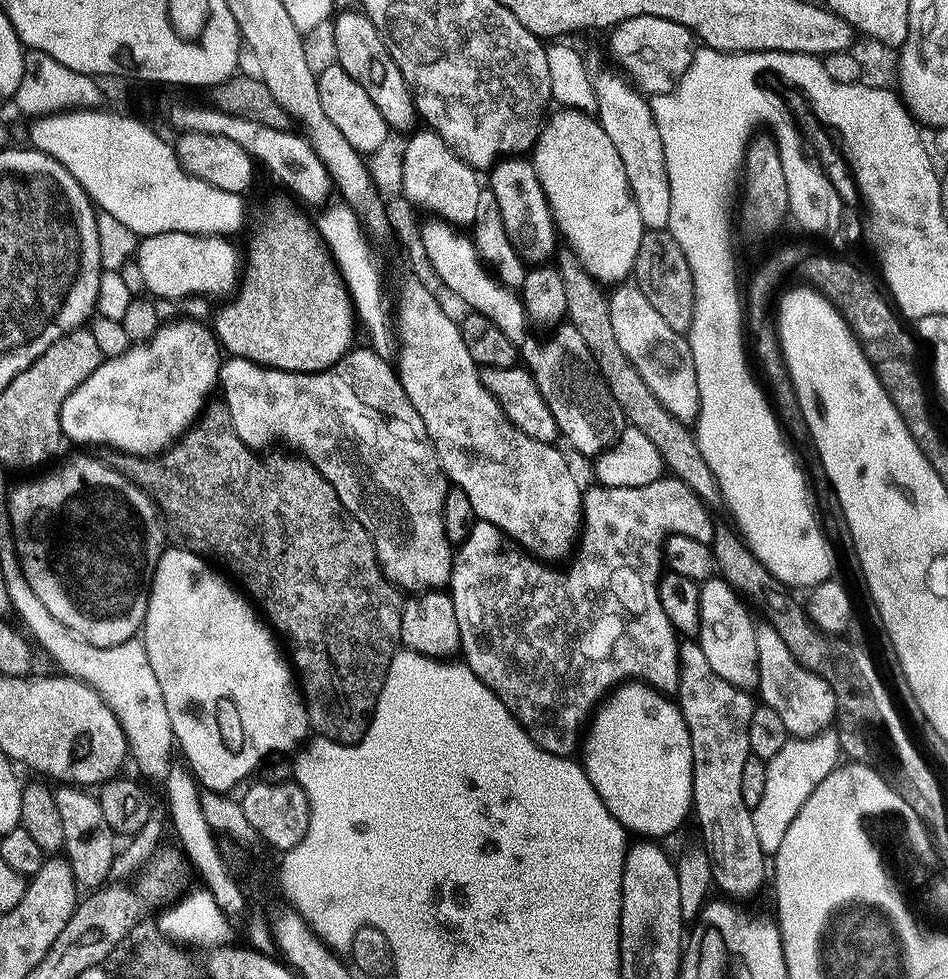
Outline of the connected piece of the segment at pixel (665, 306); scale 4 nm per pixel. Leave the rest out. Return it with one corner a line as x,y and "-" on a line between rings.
645,231
642,238
642,250
638,250
634,284
646,294
650,306
658,310
658,314
673,330
682,333
692,331
694,322
696,291
694,290
694,274
690,270
690,262
686,254
682,254
682,246
672,237
671,232

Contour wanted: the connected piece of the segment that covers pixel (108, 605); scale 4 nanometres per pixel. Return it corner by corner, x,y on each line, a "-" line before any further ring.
95,455
80,456
73,464
50,473
44,481
32,480
21,488
13,487
8,497
8,509
15,535
16,552
26,582
29,583
30,590
34,590
34,594
45,603
50,614
56,616
58,622
64,623
70,630
79,634
86,633
86,637
94,646
102,648
121,646
137,639
143,633
144,623
148,617
148,603
152,597
152,581
156,579
156,571
166,551
166,543
164,544
166,524
160,509
156,507
156,501
151,496
145,494
129,476
118,474
118,470
110,470
110,466
103,464

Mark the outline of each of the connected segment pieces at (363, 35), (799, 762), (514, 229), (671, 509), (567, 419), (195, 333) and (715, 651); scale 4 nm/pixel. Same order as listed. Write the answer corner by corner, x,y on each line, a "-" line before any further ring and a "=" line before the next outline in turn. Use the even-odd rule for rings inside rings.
360,10
342,14
340,12
335,17
331,28
332,40
336,43
335,63
338,67
346,70
346,74
350,74
350,78
354,78
354,82
358,82
358,86
362,86
362,90
366,90
366,94
370,94
374,106
378,106
378,110
382,110
382,118
386,118
389,129
396,131
397,128
400,132
409,131
408,133
411,133
417,127
415,124
418,124
416,99
413,98
408,83
402,78
402,72
398,70
390,50
378,34
374,22
370,22
370,18
=
829,730
809,740
789,739
788,745
778,753
778,758
767,761
768,773
764,776
764,797
756,804
756,813
751,813
750,824
756,827
755,843
765,854
774,854
782,846
794,818
802,814
802,806
810,802
814,790
841,767
840,738
=
505,158
491,169
492,184
490,190
498,198
498,207
502,209
502,222
506,222
506,234
521,249
525,257
533,256
536,262
544,262
547,256
556,252
558,229
552,216
552,207
548,204
542,190
542,182
536,173
536,165
528,158
=
661,478
658,482
650,482
650,486
637,488
606,488
595,486
584,492
584,522
582,525
582,539
578,544
578,551
571,561
569,572
551,572
547,563
541,562
531,555
525,554
509,537
504,535
498,526
476,522
471,525
465,535
463,543
455,553
456,561
452,567
452,583
450,595
454,602
454,610
458,610
458,626
462,634
460,652
463,663
478,677
488,689
514,714
514,718
530,734
530,738
542,750
555,756
575,757
582,748
582,737
586,732
586,725
591,721
594,713
604,703
606,697
613,690
629,682
646,682
649,688
657,692
676,694
680,691
680,653
682,651
681,637
662,606
660,597
660,581
666,572
666,557
664,546
672,536
694,538
698,542
711,545
716,538
717,521
712,521
713,513
704,504
702,498
675,478
=
584,360
584,376
540,376
537,382
550,414
558,422
561,437
572,443
574,451
599,458
620,441
626,427
622,407
614,400
596,360
=
192,320
165,323
155,337
132,346
125,356
105,359
103,366
93,376
86,378
86,382
82,382
74,394
70,394
60,415
65,441
115,448
118,452
129,452
132,456
145,458
167,452
200,419
206,405
213,399
212,391
221,387
220,352
222,345
209,325
207,328
=
713,578
703,585
698,648
706,654
706,659
714,669
714,674
718,674
718,678
726,678
726,682
745,690
756,690
760,687
757,621
752,620
747,606
749,607
742,599
741,593
730,587
723,578

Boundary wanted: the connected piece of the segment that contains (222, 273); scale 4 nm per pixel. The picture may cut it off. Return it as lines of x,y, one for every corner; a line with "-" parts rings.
181,232
145,237
134,257
147,290
164,300
184,300
192,296
233,295
242,278
242,256
227,237
205,237

